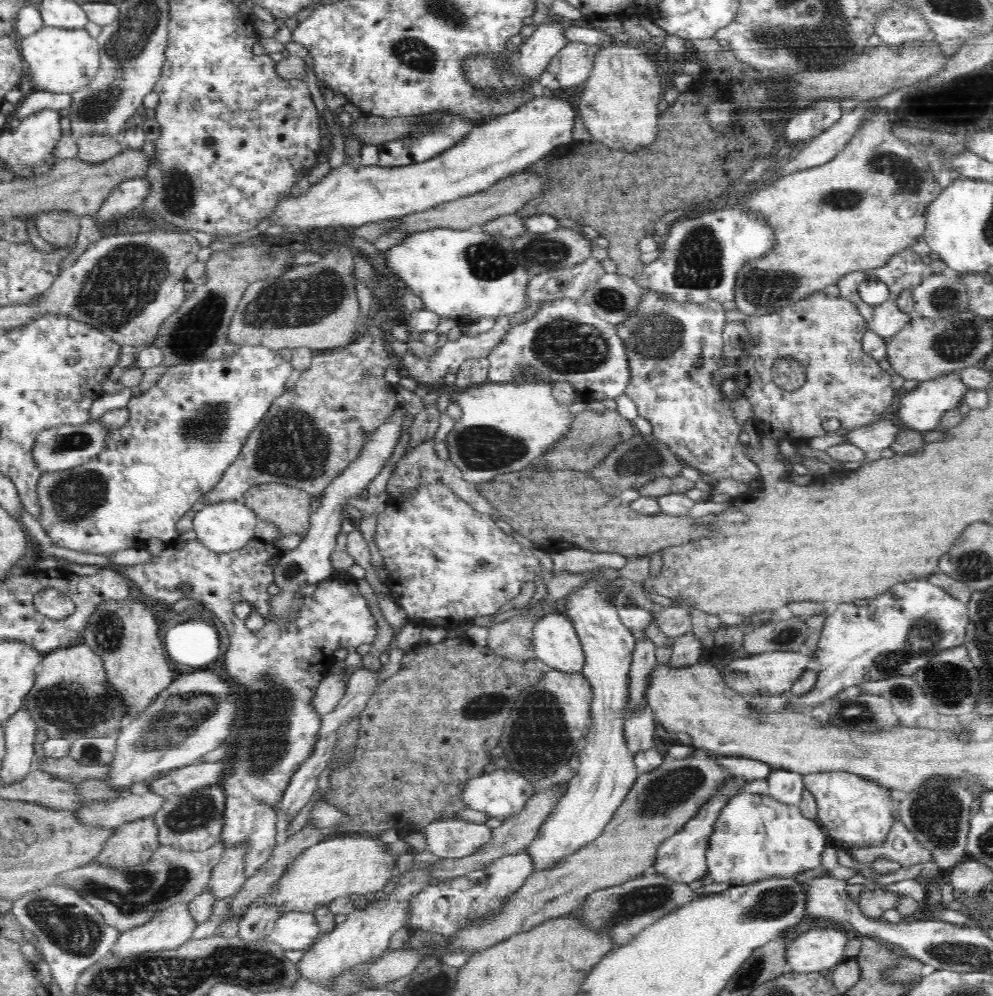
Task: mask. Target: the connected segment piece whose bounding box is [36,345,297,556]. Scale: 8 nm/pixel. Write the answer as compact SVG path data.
M242 345L234 354L222 358L196 359L179 365L167 366L167 371L161 376L161 379L158 379L157 383L151 386L145 394L130 399L126 406L129 411L129 422L120 429L111 430L104 452L100 452L98 457L92 458L89 462L76 466L76 468L41 474L36 487L40 505L40 526L44 528L56 547L107 556L118 550L126 550L126 548L136 548L136 550L145 548L147 540L153 537L165 544L179 539L176 522L194 506L194 502L198 502L204 494L208 494L220 482L227 469L239 458L240 450L248 441L250 434L270 411L272 402L285 394L288 380L295 380L296 375L292 363L281 357L278 351L258 345Z

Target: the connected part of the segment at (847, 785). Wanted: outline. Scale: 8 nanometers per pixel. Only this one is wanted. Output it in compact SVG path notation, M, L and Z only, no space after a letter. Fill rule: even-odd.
M832 771L803 775L805 789L814 795L817 819L830 838L840 840L845 847L866 848L882 846L886 842L892 824L900 819L899 794L890 793L866 777L854 773Z

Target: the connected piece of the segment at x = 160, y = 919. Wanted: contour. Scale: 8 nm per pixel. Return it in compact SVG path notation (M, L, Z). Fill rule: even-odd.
M187 904L166 908L146 924L124 931L112 954L134 957L176 949L192 939L196 925Z

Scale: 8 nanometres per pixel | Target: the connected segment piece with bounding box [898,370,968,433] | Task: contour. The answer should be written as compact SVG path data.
M958 370L926 382L921 382L915 389L907 391L906 396L900 399L898 414L900 422L907 429L916 430L920 433L939 430L941 417L948 410L956 409L963 403L964 394L966 394L967 390L967 386L960 380Z

